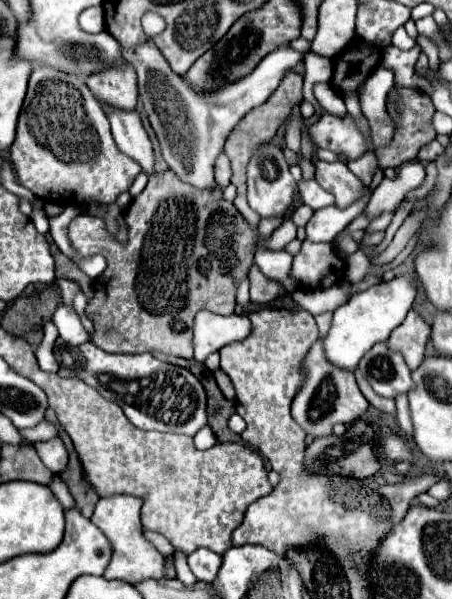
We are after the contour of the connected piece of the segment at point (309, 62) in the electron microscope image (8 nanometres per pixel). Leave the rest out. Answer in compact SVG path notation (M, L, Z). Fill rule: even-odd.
M308 51L304 58L305 73L303 83L303 97L305 100L311 102L315 108L317 116L322 115L322 108L314 97L313 86L318 82L325 82L328 76L328 82L333 76L333 60Z

